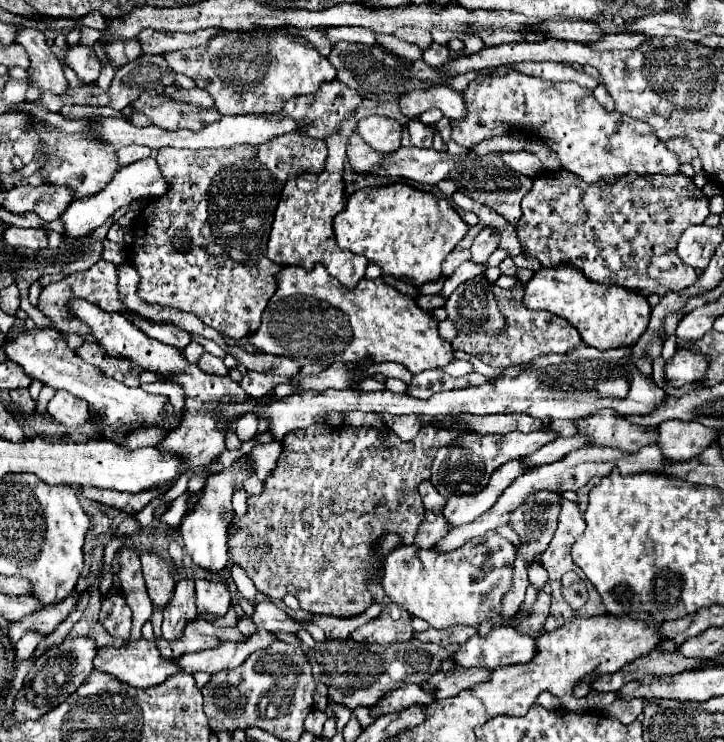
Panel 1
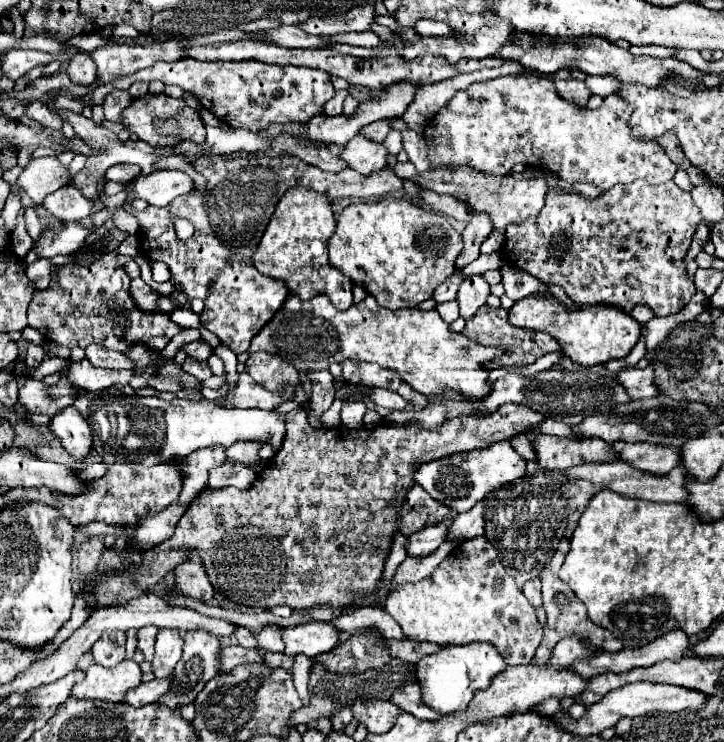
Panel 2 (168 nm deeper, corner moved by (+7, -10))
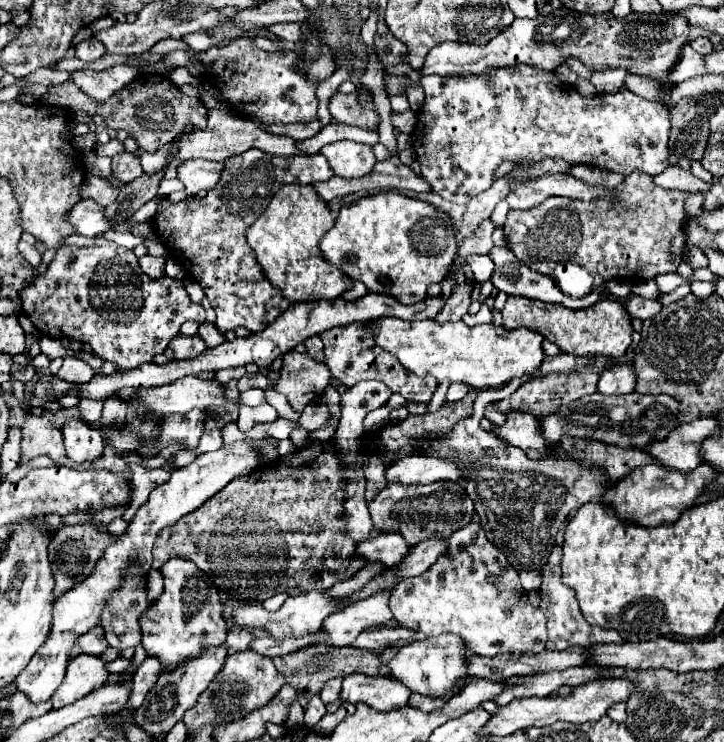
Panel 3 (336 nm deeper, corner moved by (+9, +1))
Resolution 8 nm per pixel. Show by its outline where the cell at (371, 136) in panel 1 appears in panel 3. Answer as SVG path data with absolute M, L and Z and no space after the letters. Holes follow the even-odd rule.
M338 141L324 145L320 153L328 159L334 175L344 179L364 177L372 171L376 157L372 153L372 147L364 143L352 143L352 141Z

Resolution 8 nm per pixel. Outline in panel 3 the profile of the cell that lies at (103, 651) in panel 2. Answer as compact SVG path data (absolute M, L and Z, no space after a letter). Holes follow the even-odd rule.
M96 627L96 629L94 629L92 633L88 633L84 639L78 637L76 645L82 649L82 653L86 653L86 655L96 655L96 657L100 657L100 655L108 649L108 643L106 643L100 627Z

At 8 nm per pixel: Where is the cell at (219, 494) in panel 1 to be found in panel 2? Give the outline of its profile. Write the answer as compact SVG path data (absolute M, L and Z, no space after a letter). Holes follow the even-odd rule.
M192 552L190 558L186 558L186 562L182 562L174 570L174 574L176 574L174 588L180 594L192 596L202 602L208 602L214 596L214 588L206 576L206 568L202 568L202 560L198 552Z

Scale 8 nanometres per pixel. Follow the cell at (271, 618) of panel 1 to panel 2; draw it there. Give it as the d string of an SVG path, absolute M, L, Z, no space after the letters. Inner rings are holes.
M302 624L292 628L282 628L282 640L286 644L286 654L306 654L318 656L330 652L340 644L338 630L328 624Z

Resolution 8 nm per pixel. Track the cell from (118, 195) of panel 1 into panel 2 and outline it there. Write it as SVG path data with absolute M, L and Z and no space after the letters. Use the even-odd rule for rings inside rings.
M158 170L150 176L140 174L134 184L124 186L124 192L134 194L134 198L142 198L148 204L166 208L176 196L190 192L192 186L192 178L180 170Z

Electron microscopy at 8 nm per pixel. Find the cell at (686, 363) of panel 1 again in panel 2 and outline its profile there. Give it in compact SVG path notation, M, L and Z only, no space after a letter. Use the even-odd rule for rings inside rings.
M626 368L618 374L618 382L626 388L630 400L658 396L658 386L654 384L654 370L646 368Z

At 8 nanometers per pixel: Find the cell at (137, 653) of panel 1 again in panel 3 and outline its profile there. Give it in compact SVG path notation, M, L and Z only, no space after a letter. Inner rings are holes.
M78 655L70 659L62 685L52 695L52 709L60 709L98 689L108 679L106 663L100 657Z

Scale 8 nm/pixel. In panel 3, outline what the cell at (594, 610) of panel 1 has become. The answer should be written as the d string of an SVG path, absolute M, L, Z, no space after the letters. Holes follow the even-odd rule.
M554 547L550 553L548 563L542 569L542 587L540 587L540 609L548 619L548 643L546 649L552 651L562 651L568 647L590 647L594 643L622 643L622 637L614 629L602 629L602 627L592 627L586 623L586 619L580 613L578 601L562 581L560 581L560 561L562 561L562 547Z

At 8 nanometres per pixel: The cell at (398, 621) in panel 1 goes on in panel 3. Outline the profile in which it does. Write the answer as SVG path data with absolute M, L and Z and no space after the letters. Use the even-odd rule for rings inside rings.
M314 645L314 647L300 649L296 653L284 655L284 657L276 657L274 665L276 665L276 671L286 679L286 683L298 691L298 703L302 707L306 707L308 699L320 693L322 685L332 677L346 677L350 673L378 675L380 671L380 659L374 651L362 651L362 649L352 649L352 647L342 647L338 651L336 647L328 647L328 645Z

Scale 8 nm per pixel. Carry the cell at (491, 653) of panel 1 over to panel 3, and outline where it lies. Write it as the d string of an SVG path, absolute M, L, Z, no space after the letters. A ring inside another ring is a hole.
M438 635L438 637L426 637L420 641L412 641L404 647L398 649L398 653L386 663L388 675L394 681L402 681L412 693L420 695L432 695L432 697L442 697L446 691L454 687L454 681L458 679L468 679L466 673L466 647L462 645L460 637L456 635Z

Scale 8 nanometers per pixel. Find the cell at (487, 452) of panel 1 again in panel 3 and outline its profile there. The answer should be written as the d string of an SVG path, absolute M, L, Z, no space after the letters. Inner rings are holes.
M412 455L412 457L402 457L400 461L386 467L384 477L388 483L426 485L434 481L460 481L462 469L454 461Z

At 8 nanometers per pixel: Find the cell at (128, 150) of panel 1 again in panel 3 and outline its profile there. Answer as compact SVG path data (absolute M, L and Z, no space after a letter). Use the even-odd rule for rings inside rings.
M122 151L122 153L112 157L112 171L114 171L114 177L118 181L130 183L130 181L134 181L136 177L142 175L142 165L140 165L140 161L136 157Z

